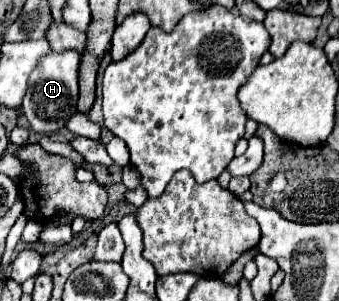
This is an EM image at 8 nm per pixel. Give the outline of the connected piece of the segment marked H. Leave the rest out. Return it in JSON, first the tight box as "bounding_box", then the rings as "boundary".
{"bounding_box":[22,50,80,134],"boundary":[[[66,50],[66,52],[50,52],[46,54],[36,70],[30,74],[30,86],[22,102],[22,112],[30,122],[30,128],[40,134],[52,134],[62,130],[68,120],[76,114],[78,102],[78,66],[80,54]]]}

